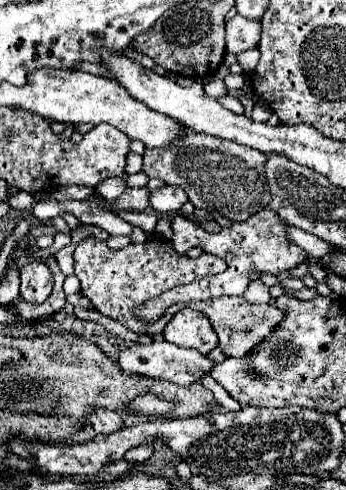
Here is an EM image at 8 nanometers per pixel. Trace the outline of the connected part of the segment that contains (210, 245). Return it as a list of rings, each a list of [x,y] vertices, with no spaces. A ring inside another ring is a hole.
[[[195,208],[195,220],[187,220],[183,216],[175,216],[171,220],[171,228],[173,228],[173,236],[193,236],[193,240],[189,238],[177,238],[171,240],[173,248],[181,255],[187,253],[191,248],[201,248],[207,254],[219,256],[227,262],[227,270],[223,274],[217,276],[205,276],[201,280],[193,280],[187,286],[177,286],[169,292],[164,292],[155,298],[153,302],[147,302],[135,308],[135,316],[142,320],[157,320],[173,302],[189,302],[189,300],[213,300],[213,298],[221,298],[221,296],[239,296],[247,290],[247,286],[255,280],[261,280],[261,276],[271,274],[271,276],[279,276],[281,272],[293,270],[295,266],[299,266],[303,262],[303,256],[307,256],[307,252],[303,252],[299,246],[295,246],[293,242],[287,240],[285,236],[285,222],[279,220],[279,216],[275,216],[275,212],[271,210],[263,210],[251,218],[247,218],[245,222],[233,222],[227,228],[221,228],[217,234],[205,232],[201,222],[205,220],[213,220],[209,210],[201,210]]]

